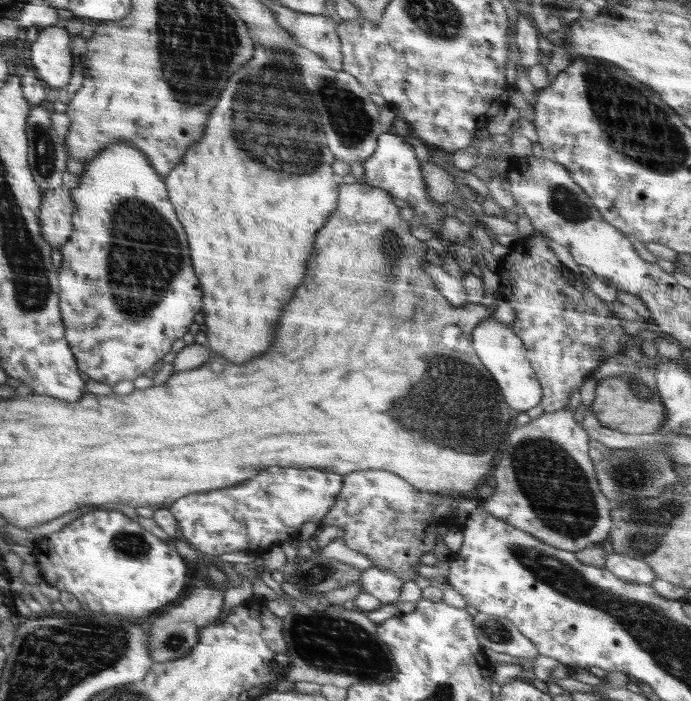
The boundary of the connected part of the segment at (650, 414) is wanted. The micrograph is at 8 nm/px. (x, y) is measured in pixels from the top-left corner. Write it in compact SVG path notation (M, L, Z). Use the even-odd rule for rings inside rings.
M642 370L636 373L622 373L606 377L598 382L592 410L598 420L608 428L624 433L650 434L666 422L666 407L656 390L656 380L648 374L648 384L640 378Z

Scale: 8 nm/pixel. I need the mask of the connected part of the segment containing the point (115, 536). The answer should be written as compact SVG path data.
M99 510L84 514L61 530L42 536L32 547L35 563L40 567L48 585L60 592L74 594L80 603L80 613L122 615L136 622L148 622L165 610L180 592L187 589L186 560L170 548L166 541L148 532L138 521L131 520L118 510Z

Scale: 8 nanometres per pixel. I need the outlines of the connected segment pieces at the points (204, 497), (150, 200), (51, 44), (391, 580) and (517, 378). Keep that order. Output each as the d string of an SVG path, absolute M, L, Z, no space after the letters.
M268 468L235 486L182 496L168 510L179 524L182 536L198 552L220 557L226 552L247 550L263 556L270 548L297 539L300 528L307 522L321 522L334 505L341 483L342 475L316 468Z
M116 141L100 149L92 159L88 159L85 163L84 173L79 176L80 181L78 187L70 189L70 198L74 202L74 212L72 213L72 234L68 237L62 251L61 266L58 271L59 282L59 309L62 317L62 324L65 328L65 339L70 345L70 350L75 356L78 370L85 378L93 378L98 382L103 382L111 387L115 386L120 380L133 381L138 376L151 374L154 364L162 362L162 358L168 352L172 352L172 343L178 338L182 338L186 332L194 329L192 320L194 316L201 312L202 308L202 288L198 284L198 278L192 270L192 262L190 262L190 252L188 252L188 242L186 242L186 234L180 226L180 222L176 220L174 208L168 200L167 188L165 180L158 175L156 169L150 165L148 157L136 147L136 145L128 144L128 141Z
M48 27L39 32L38 40L31 46L31 61L37 70L37 78L49 87L62 88L72 76L73 61L69 45L70 35L63 27Z
M373 566L362 570L362 575L354 584L362 587L362 592L378 598L384 605L396 603L404 582L393 575L390 570L382 570L382 568Z
M494 318L482 320L474 330L472 330L472 347L476 351L480 362L488 369L499 385L506 404L513 413L526 412L534 406L538 406L542 400L542 387L536 378L536 373L528 360L526 347L516 333L508 324L502 324Z

